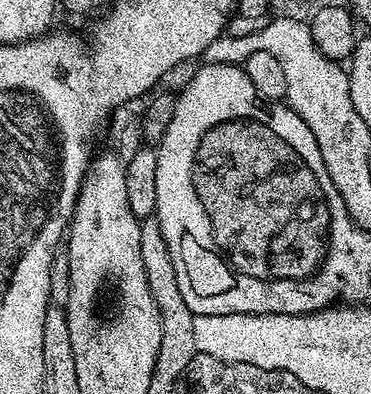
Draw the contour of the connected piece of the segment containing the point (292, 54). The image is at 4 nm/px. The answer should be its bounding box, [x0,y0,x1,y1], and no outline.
[243,18,355,189]

